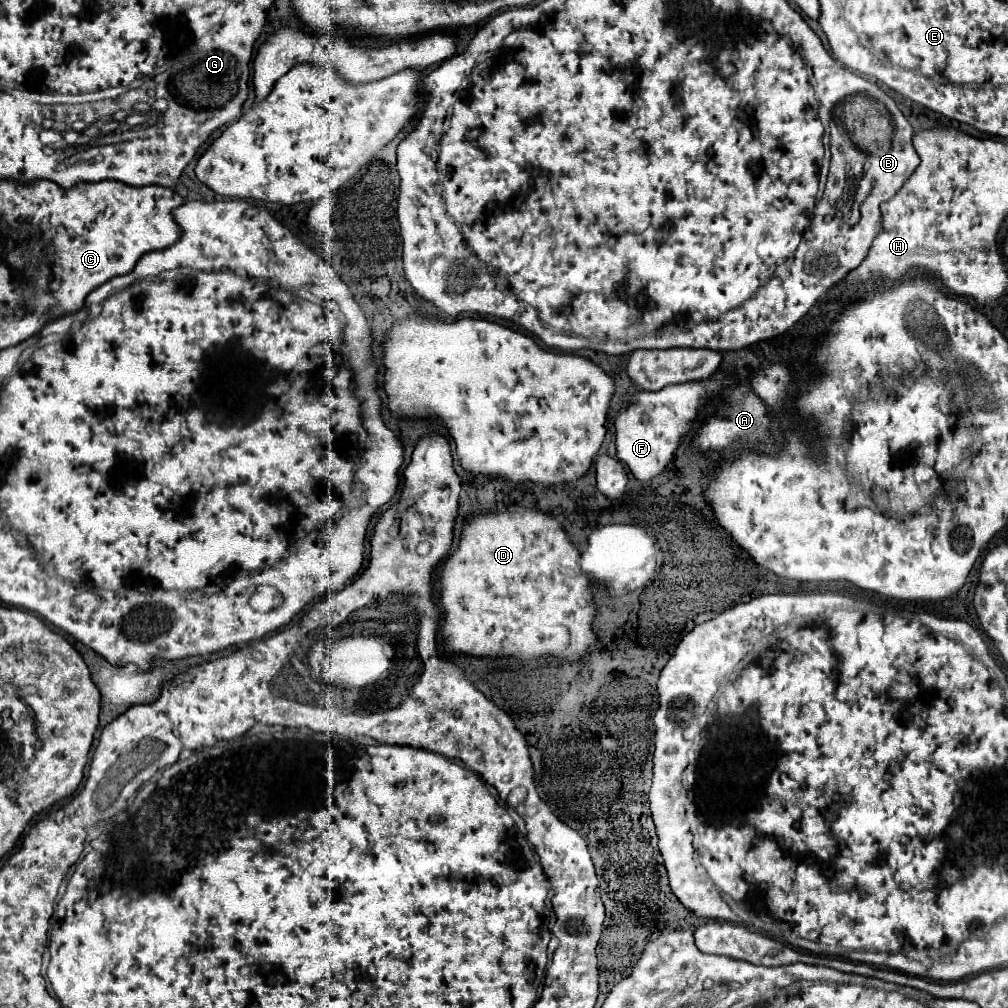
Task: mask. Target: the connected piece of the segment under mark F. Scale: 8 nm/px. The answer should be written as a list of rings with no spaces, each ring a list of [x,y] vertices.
[[[716,373],[714,377],[700,383],[684,383],[680,387],[664,387],[664,391],[640,391],[630,397],[628,407],[624,407],[616,417],[616,449],[618,459],[628,465],[632,475],[638,481],[650,481],[660,475],[670,463],[680,437],[690,429],[696,419],[700,399],[712,393],[718,393],[732,379],[724,373]]]

